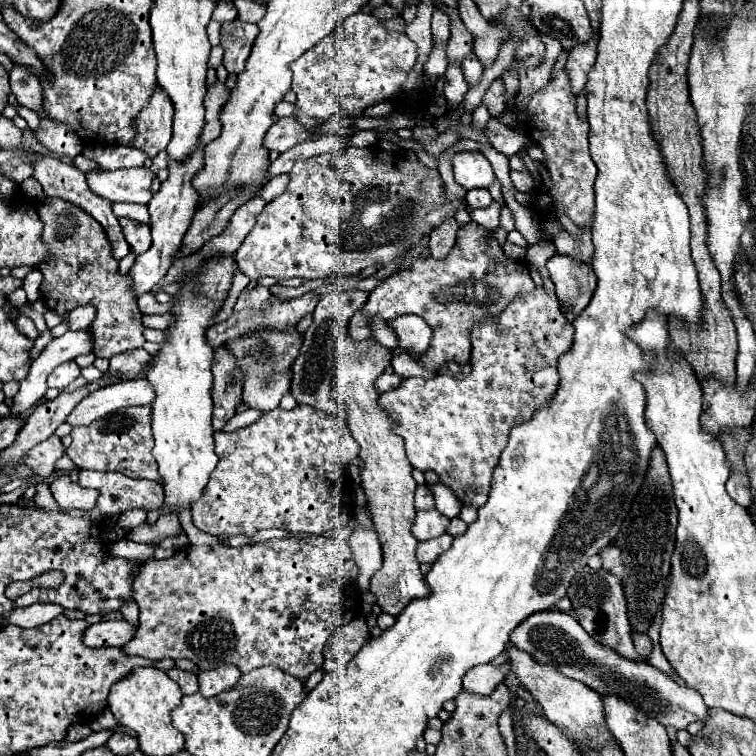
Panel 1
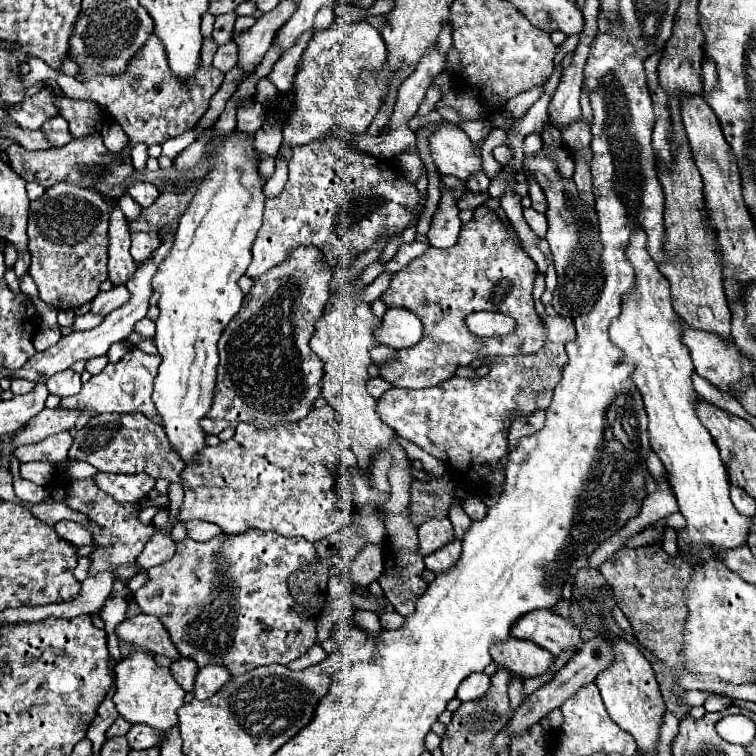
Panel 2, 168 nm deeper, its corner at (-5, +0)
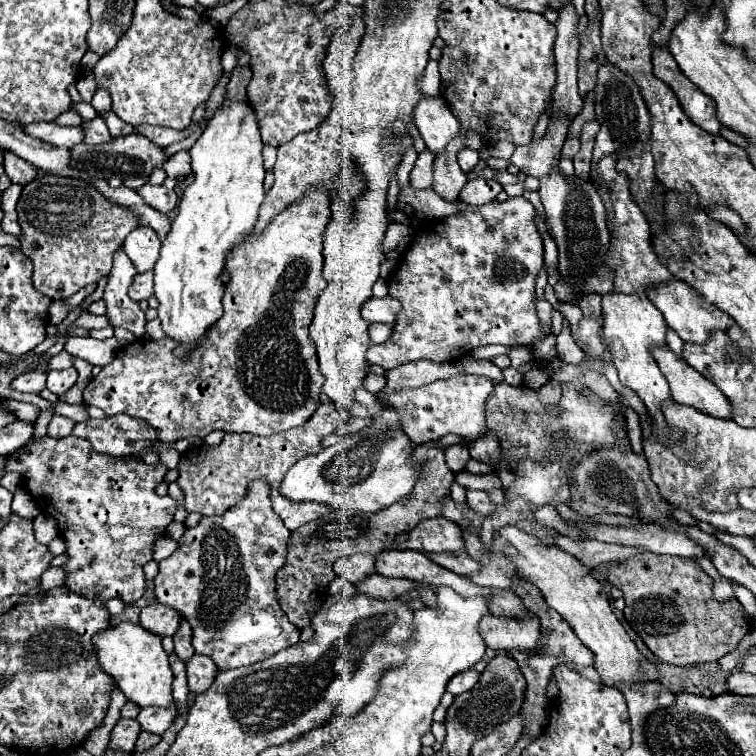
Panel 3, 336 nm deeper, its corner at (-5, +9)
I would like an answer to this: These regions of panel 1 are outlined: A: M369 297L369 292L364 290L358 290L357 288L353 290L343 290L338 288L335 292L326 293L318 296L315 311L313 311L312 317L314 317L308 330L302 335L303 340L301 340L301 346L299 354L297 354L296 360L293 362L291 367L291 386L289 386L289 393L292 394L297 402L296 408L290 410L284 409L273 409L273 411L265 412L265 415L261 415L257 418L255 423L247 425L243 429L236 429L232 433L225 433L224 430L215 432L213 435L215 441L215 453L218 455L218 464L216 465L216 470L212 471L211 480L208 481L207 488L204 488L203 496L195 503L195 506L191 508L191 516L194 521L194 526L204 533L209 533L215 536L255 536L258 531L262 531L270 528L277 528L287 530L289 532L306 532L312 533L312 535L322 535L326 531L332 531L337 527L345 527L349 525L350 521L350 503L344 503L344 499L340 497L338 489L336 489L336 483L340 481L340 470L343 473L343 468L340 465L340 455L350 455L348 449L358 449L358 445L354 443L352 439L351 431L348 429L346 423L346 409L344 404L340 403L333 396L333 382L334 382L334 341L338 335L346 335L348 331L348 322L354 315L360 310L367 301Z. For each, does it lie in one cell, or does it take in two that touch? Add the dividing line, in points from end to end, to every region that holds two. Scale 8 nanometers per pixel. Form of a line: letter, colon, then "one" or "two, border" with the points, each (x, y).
A: two, border (297, 406), (306, 404), (345, 422)

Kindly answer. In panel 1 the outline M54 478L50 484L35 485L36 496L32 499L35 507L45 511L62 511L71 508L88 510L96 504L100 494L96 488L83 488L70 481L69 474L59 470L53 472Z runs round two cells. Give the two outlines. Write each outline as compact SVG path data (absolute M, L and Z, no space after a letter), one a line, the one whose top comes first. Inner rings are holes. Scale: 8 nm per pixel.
M59 470L53 472L54 478L49 484L52 497L56 499L61 510L71 508L88 510L96 504L96 498L100 494L96 488L83 488L70 481L69 474Z
M39 483L35 485L36 496L32 499L35 503L35 507L44 509L45 511L62 511L56 501L52 497L51 491L49 490L49 484Z

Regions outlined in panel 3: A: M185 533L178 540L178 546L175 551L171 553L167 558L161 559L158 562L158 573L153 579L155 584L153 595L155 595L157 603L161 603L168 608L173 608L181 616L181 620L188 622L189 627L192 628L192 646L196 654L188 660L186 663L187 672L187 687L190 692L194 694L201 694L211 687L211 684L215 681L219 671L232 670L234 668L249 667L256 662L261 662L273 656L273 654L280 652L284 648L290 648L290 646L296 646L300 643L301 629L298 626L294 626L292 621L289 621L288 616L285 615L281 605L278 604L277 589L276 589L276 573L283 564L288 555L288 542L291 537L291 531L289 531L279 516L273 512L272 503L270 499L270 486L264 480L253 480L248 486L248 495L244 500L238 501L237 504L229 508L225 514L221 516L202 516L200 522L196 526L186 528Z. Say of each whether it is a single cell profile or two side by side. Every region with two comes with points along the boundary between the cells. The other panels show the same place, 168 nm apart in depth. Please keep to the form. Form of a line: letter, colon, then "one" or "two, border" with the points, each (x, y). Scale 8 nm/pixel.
A: two, border (196, 654), (206, 654), (219, 670)

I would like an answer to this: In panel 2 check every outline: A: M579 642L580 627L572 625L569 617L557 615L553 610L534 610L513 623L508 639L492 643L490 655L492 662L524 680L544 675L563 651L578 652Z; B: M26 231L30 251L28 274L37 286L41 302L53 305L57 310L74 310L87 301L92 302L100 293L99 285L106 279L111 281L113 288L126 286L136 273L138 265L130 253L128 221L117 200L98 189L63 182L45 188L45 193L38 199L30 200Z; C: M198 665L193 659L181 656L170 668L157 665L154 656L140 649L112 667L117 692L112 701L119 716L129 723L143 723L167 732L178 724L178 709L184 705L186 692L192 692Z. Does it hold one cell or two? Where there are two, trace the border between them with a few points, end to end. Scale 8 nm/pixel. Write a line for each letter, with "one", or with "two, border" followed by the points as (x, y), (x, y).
A: two, border (510, 636), (532, 641), (542, 648), (546, 648), (555, 657)
B: two, border (114, 201), (108, 225), (108, 278)
C: two, border (170, 668), (172, 676), (185, 692)

